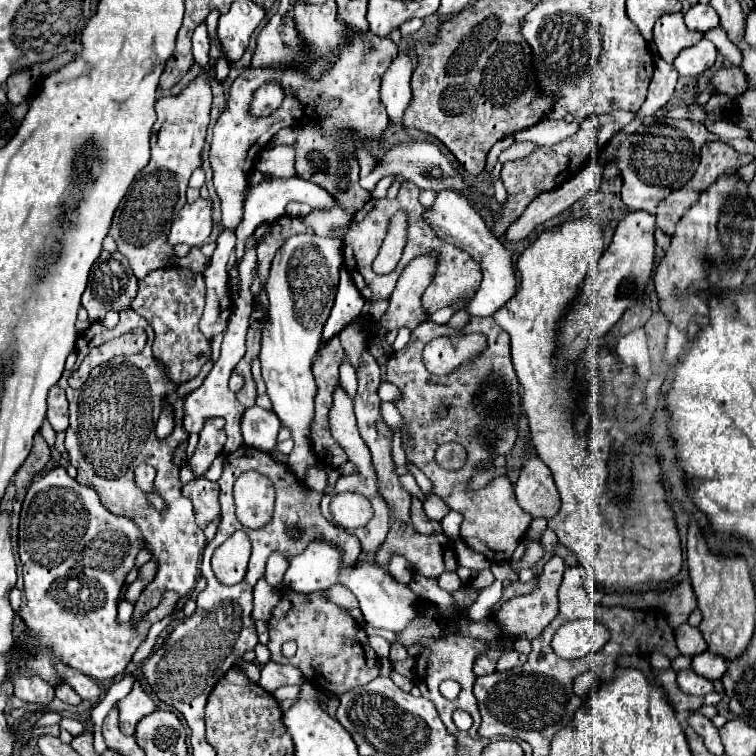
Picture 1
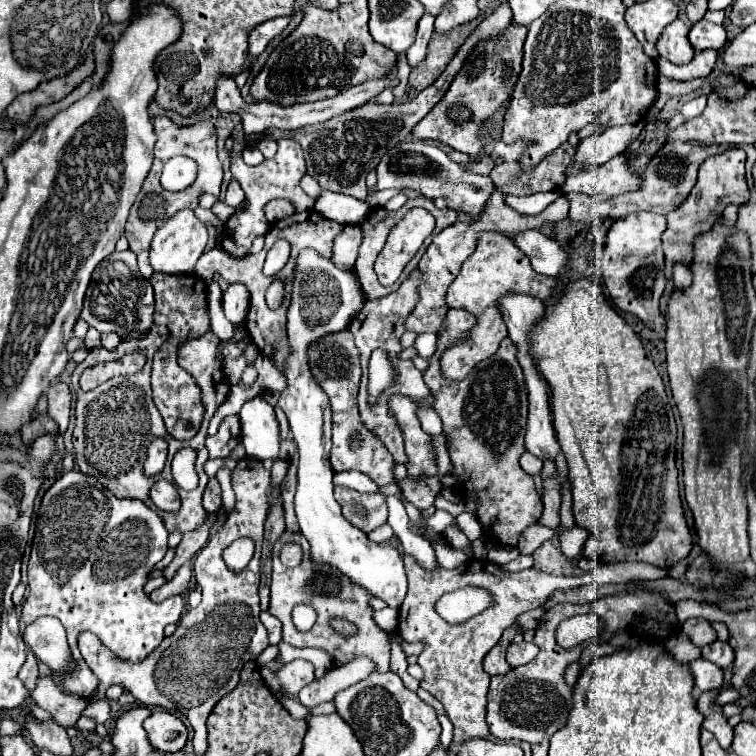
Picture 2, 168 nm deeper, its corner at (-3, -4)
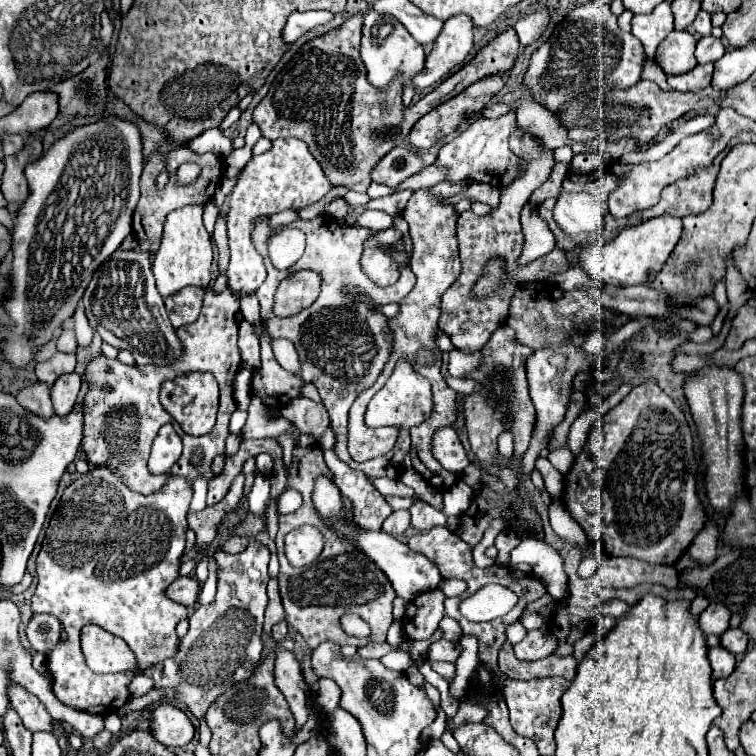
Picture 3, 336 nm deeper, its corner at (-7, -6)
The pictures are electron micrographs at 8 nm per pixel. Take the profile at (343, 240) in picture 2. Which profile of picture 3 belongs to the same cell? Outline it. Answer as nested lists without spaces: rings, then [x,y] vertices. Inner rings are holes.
[[[390,228],[390,230],[384,230],[384,232],[378,232],[374,234],[374,240],[370,240],[370,246],[378,246],[378,244],[394,244],[402,240],[402,232],[396,230],[396,228]]]

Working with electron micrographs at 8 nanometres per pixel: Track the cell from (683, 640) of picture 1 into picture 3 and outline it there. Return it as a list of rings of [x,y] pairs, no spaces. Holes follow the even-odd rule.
[[[712,602],[702,614],[700,614],[700,628],[704,630],[704,634],[724,634],[724,630],[728,628],[730,622],[730,610],[720,604],[720,602]]]

